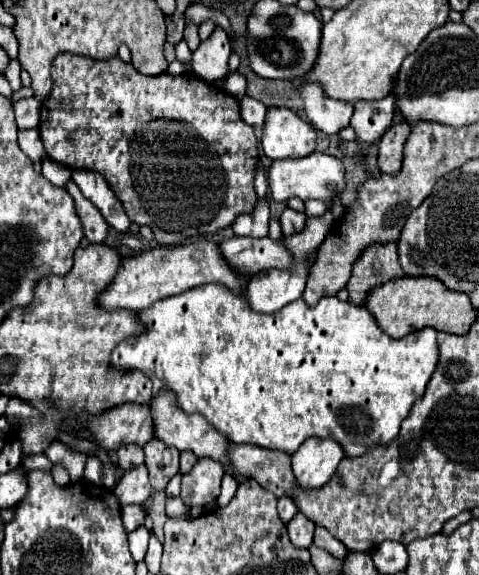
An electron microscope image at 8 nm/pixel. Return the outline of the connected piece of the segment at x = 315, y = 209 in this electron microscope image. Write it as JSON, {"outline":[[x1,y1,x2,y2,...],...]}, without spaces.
{"outline":[[309,199,309,201,305,201,305,213,309,215,309,217,321,217,323,213,325,213,325,209,327,209,327,203,319,203,319,201,315,201,315,199]]}

